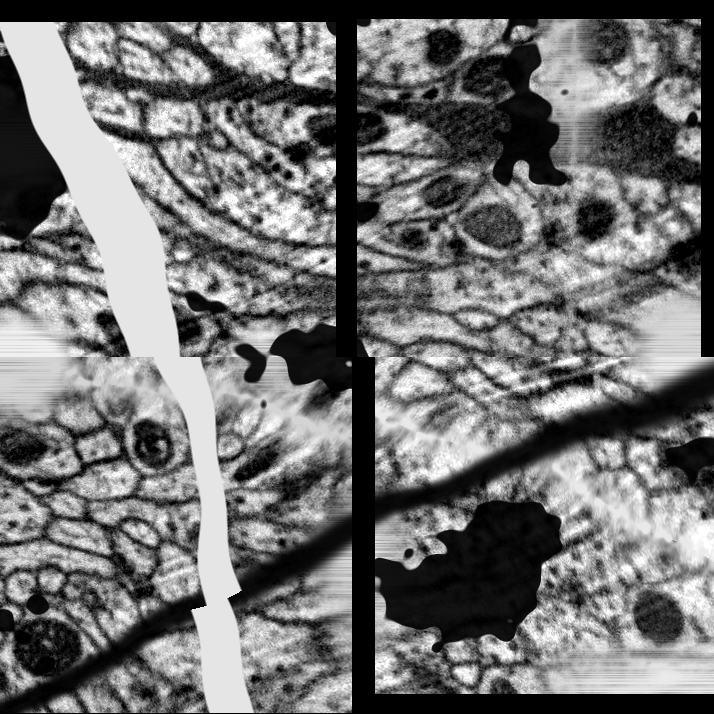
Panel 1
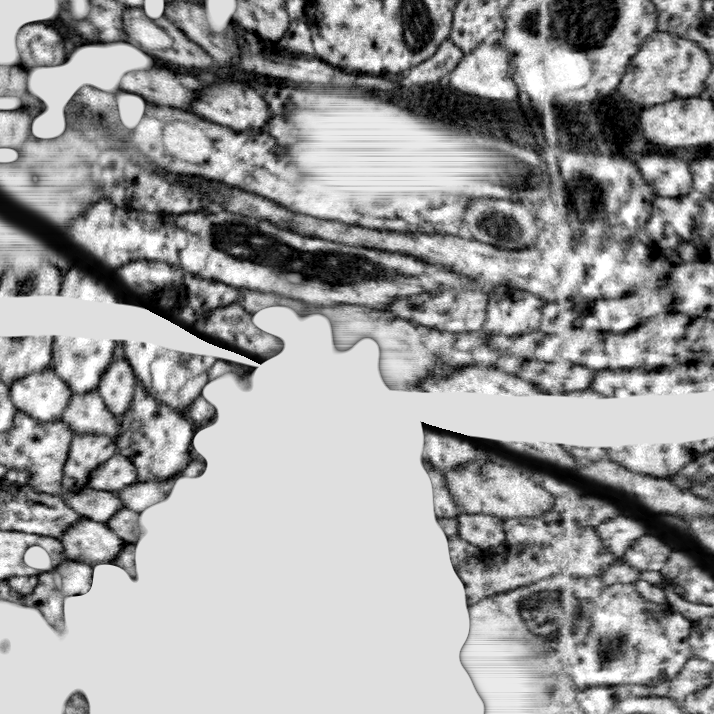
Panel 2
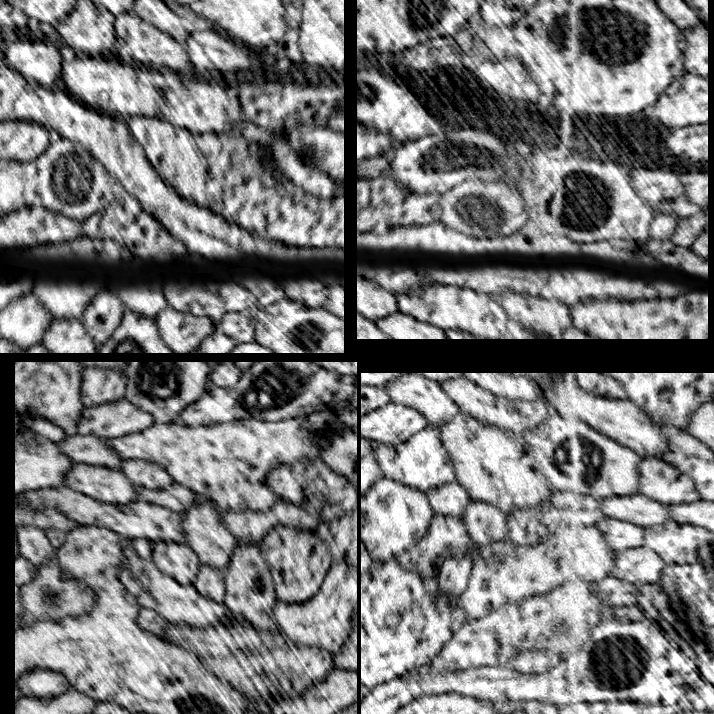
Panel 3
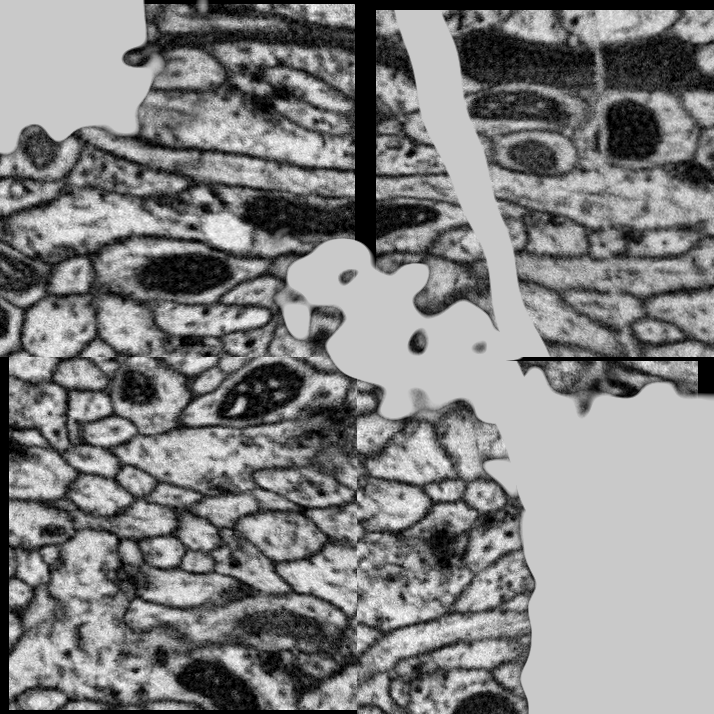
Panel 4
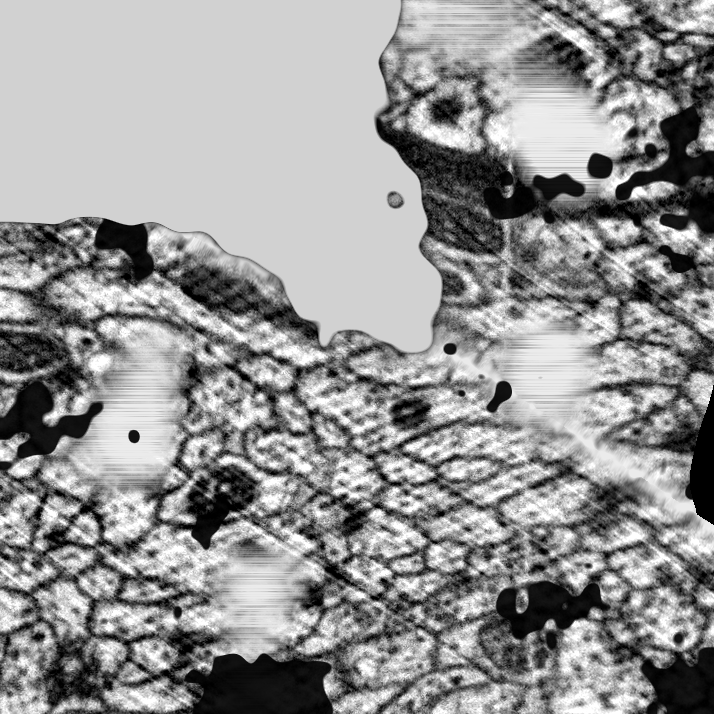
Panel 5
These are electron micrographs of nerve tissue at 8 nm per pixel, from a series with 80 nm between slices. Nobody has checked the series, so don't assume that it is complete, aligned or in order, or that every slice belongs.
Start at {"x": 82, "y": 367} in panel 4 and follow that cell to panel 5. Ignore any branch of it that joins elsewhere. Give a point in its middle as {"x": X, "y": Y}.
{"x": 56, "y": 475}

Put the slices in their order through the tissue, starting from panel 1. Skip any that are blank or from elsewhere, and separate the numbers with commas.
1, 3, 4, 2, 5

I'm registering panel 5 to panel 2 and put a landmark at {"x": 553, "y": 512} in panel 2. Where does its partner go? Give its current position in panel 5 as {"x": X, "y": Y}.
{"x": 511, "y": 541}

